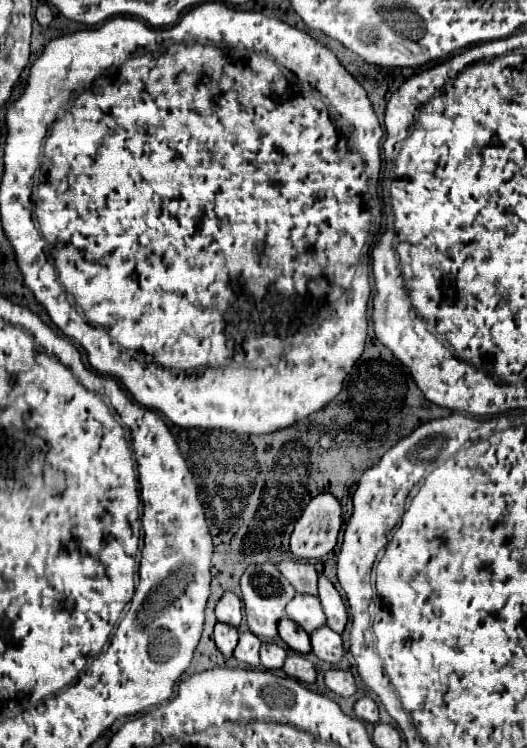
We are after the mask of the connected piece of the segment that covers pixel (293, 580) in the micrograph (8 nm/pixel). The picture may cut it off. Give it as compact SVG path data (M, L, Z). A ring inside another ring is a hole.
M285 559L279 563L279 571L295 587L295 591L317 595L317 569L309 561Z

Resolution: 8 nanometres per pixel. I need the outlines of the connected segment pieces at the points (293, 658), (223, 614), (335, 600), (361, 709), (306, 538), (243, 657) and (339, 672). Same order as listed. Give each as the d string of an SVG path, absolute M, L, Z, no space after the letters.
M289 653L283 665L283 671L303 683L313 683L315 681L315 669L313 665L301 655L301 653Z
M231 591L223 593L221 599L215 605L215 615L217 615L217 621L233 625L233 627L239 627L241 617L243 617L241 599L235 593L231 593Z
M319 575L319 601L327 615L327 625L333 631L343 633L347 625L347 611L345 611L339 591L333 587L333 583L325 575Z
M361 697L355 701L355 715L357 719L369 721L369 723L377 723L379 721L379 713L377 713L377 705L371 697Z
M319 493L295 523L291 553L297 559L321 559L331 553L343 523L341 503L333 493Z
M251 631L241 633L239 645L235 647L233 657L249 667L259 667L259 647L261 647L261 641L257 635L253 635Z
M327 669L325 671L325 685L343 697L349 697L355 693L355 679L349 671L343 669Z

